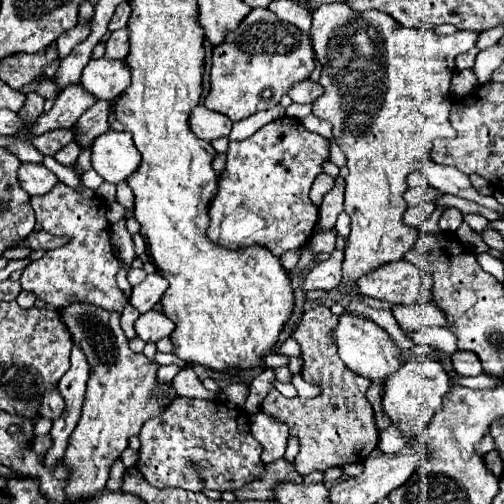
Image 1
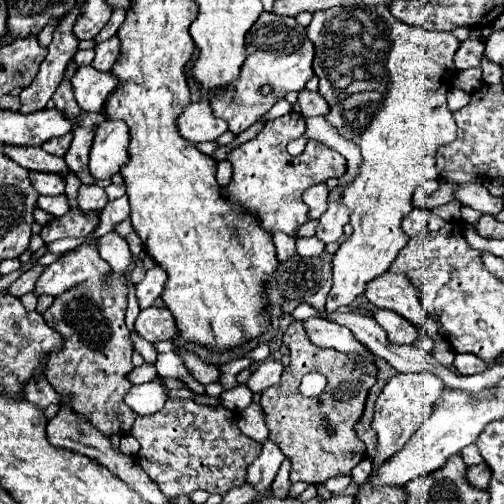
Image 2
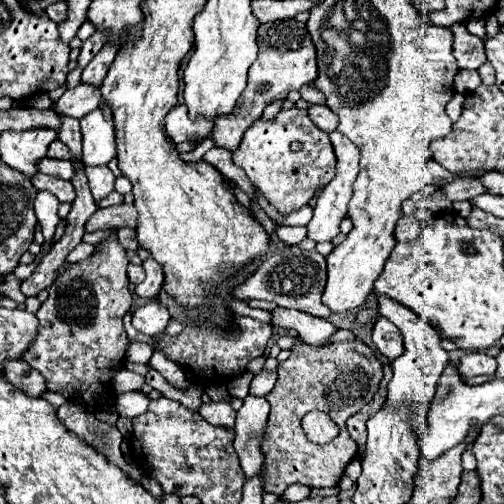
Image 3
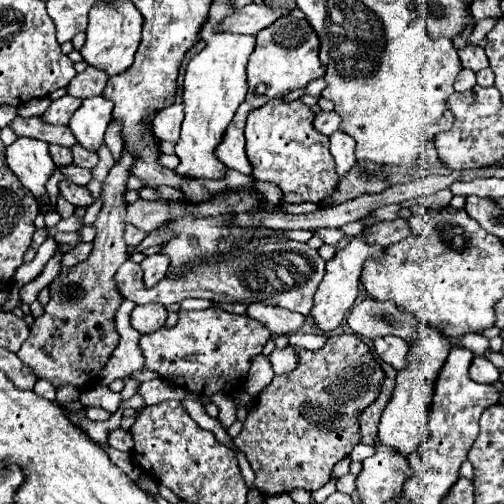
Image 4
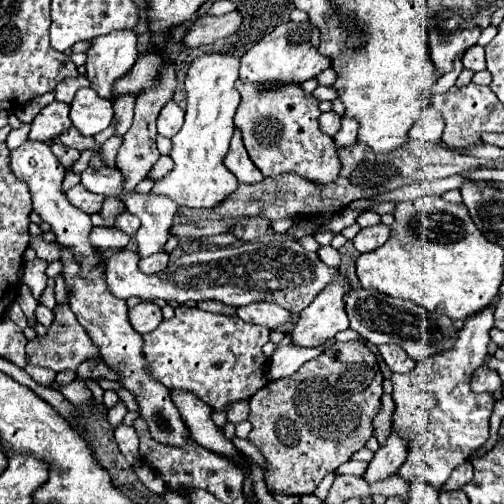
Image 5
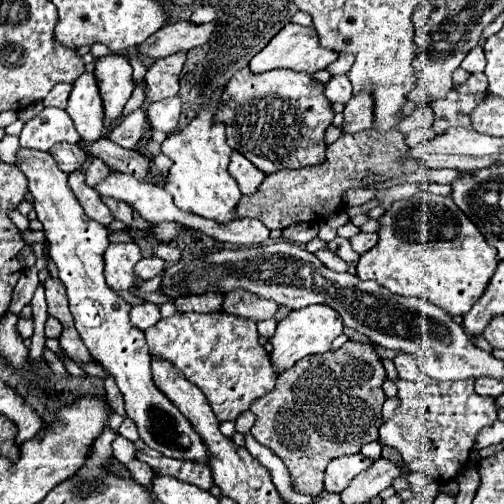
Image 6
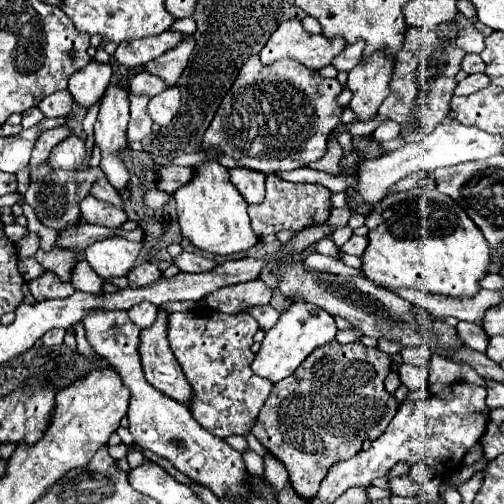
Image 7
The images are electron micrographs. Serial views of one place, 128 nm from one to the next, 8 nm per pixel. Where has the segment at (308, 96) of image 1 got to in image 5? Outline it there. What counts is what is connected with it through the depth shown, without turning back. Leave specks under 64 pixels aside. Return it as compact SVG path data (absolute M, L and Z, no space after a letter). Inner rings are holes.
M324 112L320 116L320 130L328 136L334 136L340 130L340 116L336 112Z

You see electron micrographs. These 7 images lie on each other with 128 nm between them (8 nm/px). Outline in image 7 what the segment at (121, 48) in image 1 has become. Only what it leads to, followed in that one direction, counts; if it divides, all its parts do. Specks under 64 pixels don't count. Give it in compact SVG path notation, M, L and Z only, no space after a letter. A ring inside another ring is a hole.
M58 90L54 94L50 94L48 98L44 98L38 108L44 112L46 118L62 118L68 116L72 112L72 96L68 90Z

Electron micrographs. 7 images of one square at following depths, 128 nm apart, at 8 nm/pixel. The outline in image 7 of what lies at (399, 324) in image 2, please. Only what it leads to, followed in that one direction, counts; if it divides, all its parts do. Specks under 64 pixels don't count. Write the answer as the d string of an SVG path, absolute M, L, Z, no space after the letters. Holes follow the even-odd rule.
M402 364L402 366L398 368L398 374L400 374L400 382L402 382L410 392L428 386L428 368L414 366L414 364Z

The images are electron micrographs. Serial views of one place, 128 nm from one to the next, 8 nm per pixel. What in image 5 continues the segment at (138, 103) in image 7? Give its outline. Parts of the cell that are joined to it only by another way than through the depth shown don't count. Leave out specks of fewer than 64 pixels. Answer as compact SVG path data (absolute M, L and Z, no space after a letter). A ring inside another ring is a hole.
M112 136L110 140L106 140L106 142L102 144L102 148L100 148L100 158L102 158L104 166L114 168L114 158L116 158L116 152L118 152L120 144L122 144L122 138L118 138L118 136Z

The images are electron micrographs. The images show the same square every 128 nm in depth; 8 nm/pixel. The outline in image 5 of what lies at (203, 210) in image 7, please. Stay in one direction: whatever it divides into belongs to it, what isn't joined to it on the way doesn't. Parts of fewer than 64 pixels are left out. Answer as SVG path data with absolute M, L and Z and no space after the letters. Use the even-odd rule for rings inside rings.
M212 52L212 54L202 54L194 58L194 62L188 68L186 74L186 116L184 116L184 126L180 132L172 138L172 152L170 158L174 160L174 170L166 174L160 182L154 184L152 194L162 194L174 200L180 206L190 206L190 208L212 208L220 204L228 194L236 190L236 176L224 166L224 156L228 152L228 144L234 132L234 112L240 104L240 92L236 90L236 80L238 80L238 68L240 68L240 58L234 52Z

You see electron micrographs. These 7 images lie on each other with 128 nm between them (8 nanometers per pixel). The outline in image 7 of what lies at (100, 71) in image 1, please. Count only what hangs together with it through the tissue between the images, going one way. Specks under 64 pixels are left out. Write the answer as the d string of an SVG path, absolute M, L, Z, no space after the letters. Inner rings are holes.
M68 124L64 126L56 126L56 128L48 128L44 132L40 132L40 136L36 138L36 144L34 144L34 150L32 150L32 158L30 158L30 164L40 164L40 162L46 162L50 150L62 142L64 138L70 138L72 136L72 130Z

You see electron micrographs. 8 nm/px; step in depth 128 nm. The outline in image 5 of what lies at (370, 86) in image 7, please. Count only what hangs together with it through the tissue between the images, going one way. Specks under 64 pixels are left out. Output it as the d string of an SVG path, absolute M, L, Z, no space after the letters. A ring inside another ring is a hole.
M342 120L342 128L332 136L336 148L350 148L356 142L356 120Z

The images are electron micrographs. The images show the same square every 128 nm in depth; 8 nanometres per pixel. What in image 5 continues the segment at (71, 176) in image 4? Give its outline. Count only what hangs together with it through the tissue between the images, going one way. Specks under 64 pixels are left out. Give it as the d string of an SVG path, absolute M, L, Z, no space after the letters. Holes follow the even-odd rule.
M106 166L100 170L86 168L80 178L82 186L94 194L102 196L120 194L120 172L116 172L116 168L106 168Z

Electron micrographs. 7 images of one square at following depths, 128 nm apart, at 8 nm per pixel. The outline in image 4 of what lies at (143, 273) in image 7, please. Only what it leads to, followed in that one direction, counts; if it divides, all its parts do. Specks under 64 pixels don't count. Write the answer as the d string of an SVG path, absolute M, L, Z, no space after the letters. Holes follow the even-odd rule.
M154 254L154 256L146 256L140 266L144 270L144 286L152 288L166 276L170 260L164 254Z

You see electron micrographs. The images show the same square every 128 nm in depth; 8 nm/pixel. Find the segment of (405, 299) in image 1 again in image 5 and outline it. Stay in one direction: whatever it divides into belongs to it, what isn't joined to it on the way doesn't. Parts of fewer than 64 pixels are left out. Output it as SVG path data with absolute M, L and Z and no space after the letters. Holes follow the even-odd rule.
M392 428L386 444L370 460L364 480L378 482L378 480L384 480L384 478L396 474L400 464L406 460L406 454L408 454L408 440L396 428Z

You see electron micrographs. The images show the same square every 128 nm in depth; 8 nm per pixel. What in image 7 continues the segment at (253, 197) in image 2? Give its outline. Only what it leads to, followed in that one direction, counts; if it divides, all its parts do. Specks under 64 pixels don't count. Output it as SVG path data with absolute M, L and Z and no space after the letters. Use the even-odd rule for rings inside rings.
M250 56L240 68L236 82L220 102L212 124L204 132L202 148L210 150L220 146L224 154L232 156L248 168L260 168L260 172L264 174L304 168L326 154L328 136L340 124L342 108L336 104L340 90L342 88L336 78L322 78L318 72L302 68L302 64L296 64L292 60L278 60L276 64L262 66L258 56Z

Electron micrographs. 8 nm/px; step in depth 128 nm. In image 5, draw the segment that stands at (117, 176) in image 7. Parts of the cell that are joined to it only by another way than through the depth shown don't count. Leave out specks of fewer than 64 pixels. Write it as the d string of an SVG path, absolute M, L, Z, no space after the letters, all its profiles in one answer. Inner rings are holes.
M118 30L90 40L86 50L86 74L90 86L112 100L112 84L136 62L138 36L134 30Z

